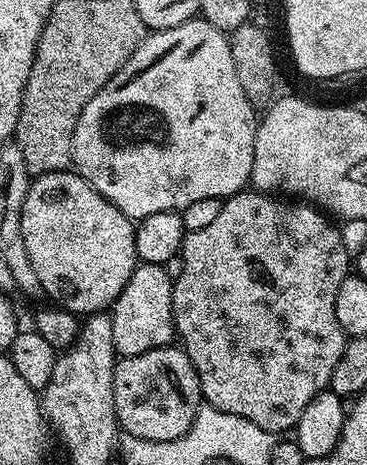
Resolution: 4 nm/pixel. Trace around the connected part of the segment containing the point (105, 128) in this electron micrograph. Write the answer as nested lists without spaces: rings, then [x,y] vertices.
[[[195,18],[180,26],[165,28],[163,32],[151,31],[132,54],[132,58],[128,58],[128,62],[124,62],[124,66],[98,91],[96,98],[92,98],[88,106],[84,106],[80,118],[74,123],[72,164],[78,175],[83,176],[101,196],[108,198],[112,206],[116,206],[124,215],[137,222],[143,220],[148,214],[177,212],[192,206],[192,202],[200,202],[204,198],[222,200],[243,191],[250,184],[258,121],[255,105],[251,104],[250,99],[244,94],[240,86],[240,78],[236,78],[236,65],[232,63],[232,50],[227,33],[204,19]]]

